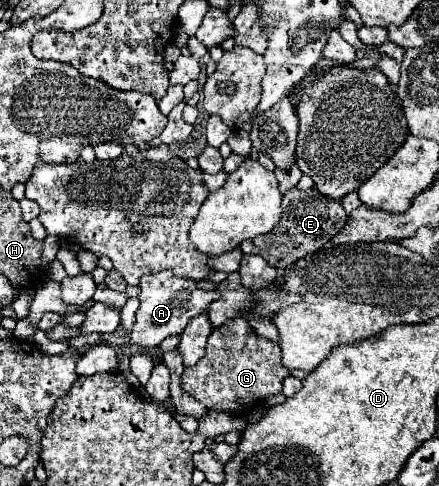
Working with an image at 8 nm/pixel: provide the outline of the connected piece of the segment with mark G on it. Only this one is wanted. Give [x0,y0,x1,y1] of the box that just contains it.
[183,319,289,413]

